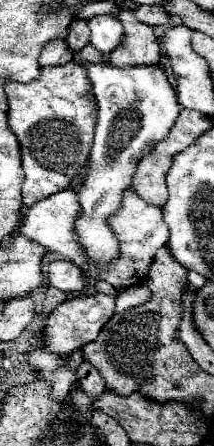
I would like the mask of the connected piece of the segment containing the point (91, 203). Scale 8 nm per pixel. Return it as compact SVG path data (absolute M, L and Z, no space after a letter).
M83 63L83 67L93 81L99 113L87 175L77 189L81 213L75 219L75 233L83 247L87 265L81 267L85 289L83 293L75 293L73 297L97 293L97 283L101 281L99 273L107 271L109 265L115 265L121 259L117 235L113 233L113 229L109 229L109 217L121 207L123 193L133 183L133 173L137 169L139 157L151 153L157 141L163 141L163 137L169 135L181 111L181 105L177 103L175 91L165 71L157 65L117 69L107 63Z

